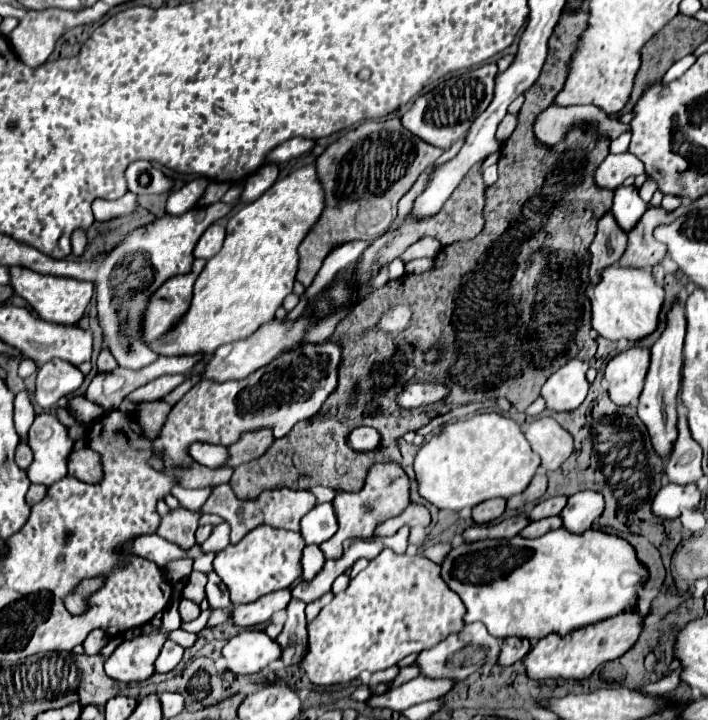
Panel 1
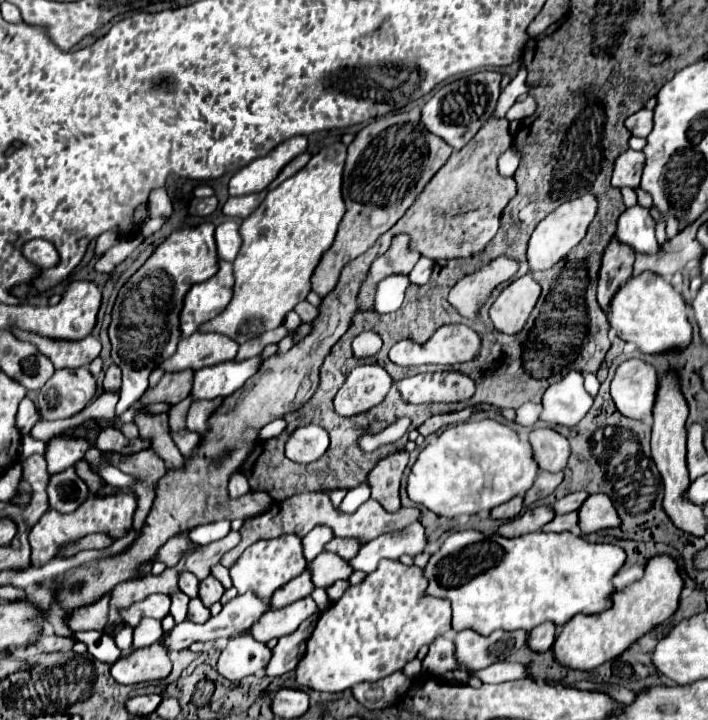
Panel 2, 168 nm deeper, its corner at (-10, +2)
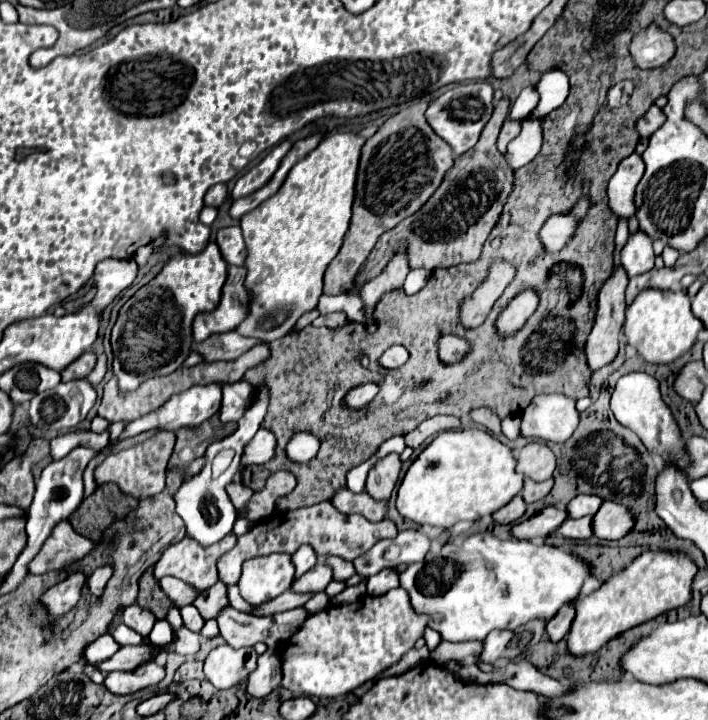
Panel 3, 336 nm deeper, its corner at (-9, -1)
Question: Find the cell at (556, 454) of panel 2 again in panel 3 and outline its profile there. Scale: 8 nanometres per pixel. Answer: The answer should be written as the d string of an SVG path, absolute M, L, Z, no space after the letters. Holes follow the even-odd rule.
M529 442L517 458L517 472L537 482L551 478L555 472L555 466L557 466L557 458L545 442Z

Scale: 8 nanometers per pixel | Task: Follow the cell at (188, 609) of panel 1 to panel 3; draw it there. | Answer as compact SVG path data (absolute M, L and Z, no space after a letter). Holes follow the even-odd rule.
M193 604L183 606L183 608L181 608L181 616L183 616L185 626L187 626L191 632L201 632L205 620L199 616L199 612L197 612L197 608L195 608Z

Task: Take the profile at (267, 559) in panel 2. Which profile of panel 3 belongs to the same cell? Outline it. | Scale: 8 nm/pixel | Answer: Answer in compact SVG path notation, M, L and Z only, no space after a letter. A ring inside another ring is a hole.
M269 554L245 560L239 578L241 596L251 606L263 604L289 590L293 576L295 564L289 554Z

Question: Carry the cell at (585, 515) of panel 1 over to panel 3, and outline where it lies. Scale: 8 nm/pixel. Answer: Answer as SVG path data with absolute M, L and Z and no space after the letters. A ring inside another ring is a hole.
M603 502L593 516L593 536L603 540L619 540L633 528L633 516L629 510L615 502Z

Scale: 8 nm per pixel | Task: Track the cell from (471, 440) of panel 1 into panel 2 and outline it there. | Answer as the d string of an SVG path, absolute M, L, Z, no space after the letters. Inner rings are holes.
M482 419L482 421L466 421L448 427L446 431L440 433L440 437L434 443L428 443L416 463L410 469L406 491L410 501L416 505L426 507L428 511L454 519L458 515L474 515L482 509L490 511L506 501L510 501L516 495L524 495L538 473L538 465L532 459L532 447L528 445L526 439L520 439L516 431L512 431L508 425L498 423L494 419Z

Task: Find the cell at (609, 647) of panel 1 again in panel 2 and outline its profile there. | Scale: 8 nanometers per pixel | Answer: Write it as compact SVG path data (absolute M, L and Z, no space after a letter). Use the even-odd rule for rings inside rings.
M654 555L648 559L642 579L628 583L622 591L614 591L614 607L606 609L606 613L596 613L594 617L574 617L568 621L554 643L556 659L572 669L590 671L614 657L618 657L624 649L628 649L636 639L654 629L658 623L666 621L676 609L680 591L684 581L678 571L678 563L670 555Z

